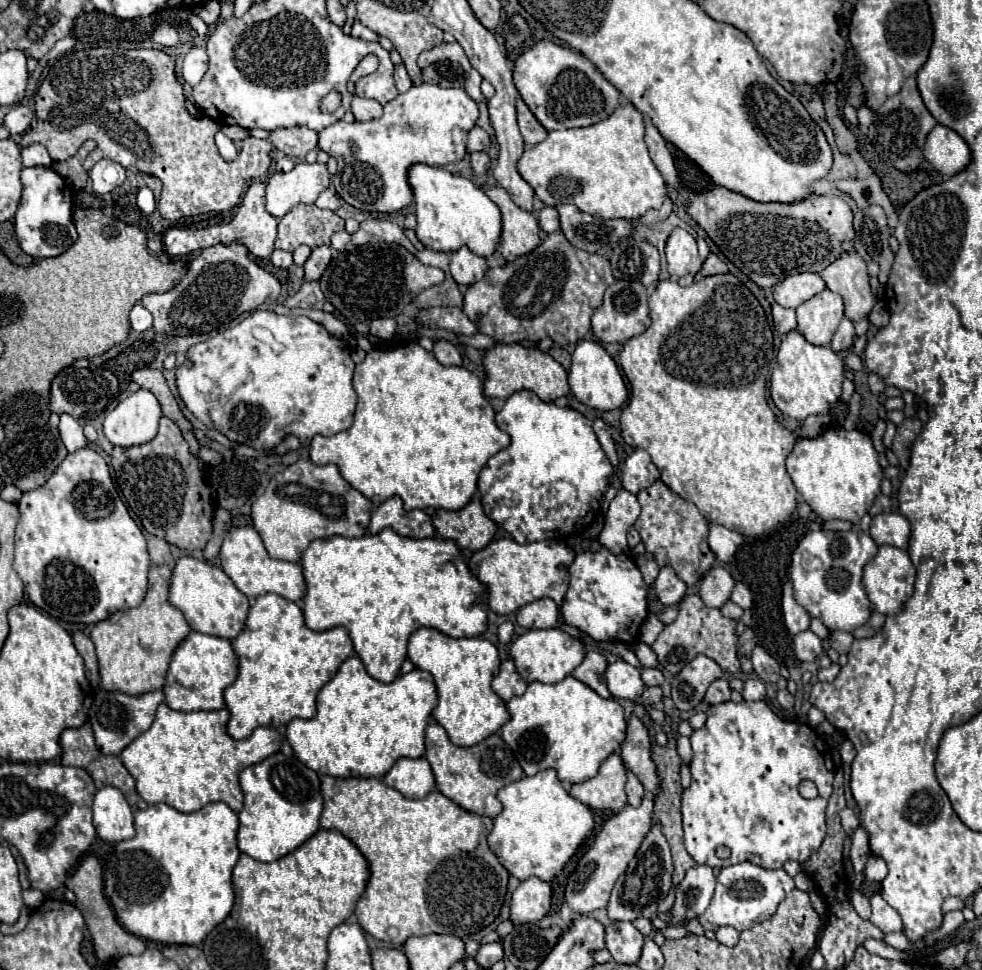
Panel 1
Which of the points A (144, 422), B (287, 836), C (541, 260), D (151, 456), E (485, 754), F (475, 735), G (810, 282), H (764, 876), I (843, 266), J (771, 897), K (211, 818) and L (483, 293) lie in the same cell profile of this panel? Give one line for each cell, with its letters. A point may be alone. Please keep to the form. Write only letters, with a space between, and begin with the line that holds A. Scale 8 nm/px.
A
B
C L
D
E
F
G
H J
I
K

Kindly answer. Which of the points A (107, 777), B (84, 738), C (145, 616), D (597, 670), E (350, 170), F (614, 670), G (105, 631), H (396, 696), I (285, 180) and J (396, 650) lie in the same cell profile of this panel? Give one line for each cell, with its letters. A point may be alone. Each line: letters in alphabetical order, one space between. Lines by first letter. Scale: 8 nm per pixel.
A B
C G
D
E
F
H
I
J

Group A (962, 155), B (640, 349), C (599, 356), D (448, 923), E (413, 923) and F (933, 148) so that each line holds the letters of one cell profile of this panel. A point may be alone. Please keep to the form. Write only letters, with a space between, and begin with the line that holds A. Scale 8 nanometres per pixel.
A F
B
C
D E

